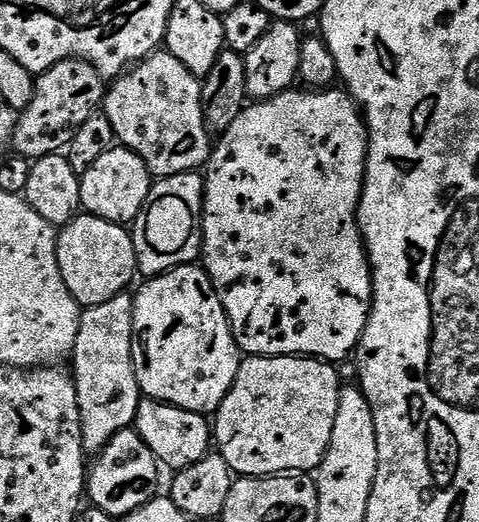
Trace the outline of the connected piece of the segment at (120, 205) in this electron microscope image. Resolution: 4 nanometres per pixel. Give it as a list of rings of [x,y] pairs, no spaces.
[[[120,145],[114,146],[112,151],[103,153],[95,165],[91,165],[80,176],[81,181],[81,207],[88,214],[98,215],[112,223],[122,225],[132,224],[137,214],[149,196],[151,176],[145,162]]]

